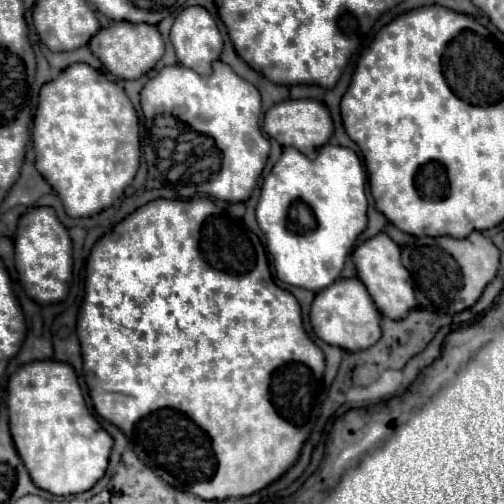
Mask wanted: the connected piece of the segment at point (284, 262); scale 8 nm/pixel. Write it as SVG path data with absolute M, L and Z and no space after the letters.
M327 143L317 151L315 159L309 159L295 147L283 149L281 159L263 179L261 197L257 205L257 221L267 237L267 247L273 255L275 273L281 281L317 293L341 277L349 251L355 247L357 237L367 229L369 201L365 195L365 181L365 167L357 153L349 147Z

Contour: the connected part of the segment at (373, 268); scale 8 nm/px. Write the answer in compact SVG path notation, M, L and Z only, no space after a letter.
M379 233L373 239L359 245L353 253L353 261L355 261L355 267L357 267L359 279L365 283L365 287L367 287L371 299L375 301L377 309L381 311L381 315L395 321L395 319L403 319L411 309L417 307L411 275L401 265L401 249L399 249L397 243L393 243L389 239L387 233Z

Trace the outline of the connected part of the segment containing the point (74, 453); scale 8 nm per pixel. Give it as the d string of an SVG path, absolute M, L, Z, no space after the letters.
M53 359L23 365L15 375L9 377L7 409L13 443L37 487L53 495L75 495L91 489L105 475L113 447L113 437L107 431L101 431L101 425L89 413L77 375L71 365Z

